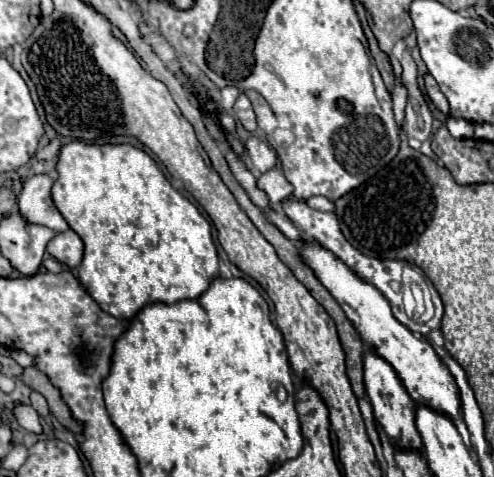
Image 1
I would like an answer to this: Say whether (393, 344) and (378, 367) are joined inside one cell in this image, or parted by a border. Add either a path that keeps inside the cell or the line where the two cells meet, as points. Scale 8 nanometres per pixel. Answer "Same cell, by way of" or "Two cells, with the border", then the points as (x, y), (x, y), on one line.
Two cells, with the border (365, 347), (372, 348), (379, 356), (385, 358), (393, 366), (394, 371), (397, 371), (399, 378), (401, 378), (405, 390), (416, 404)

